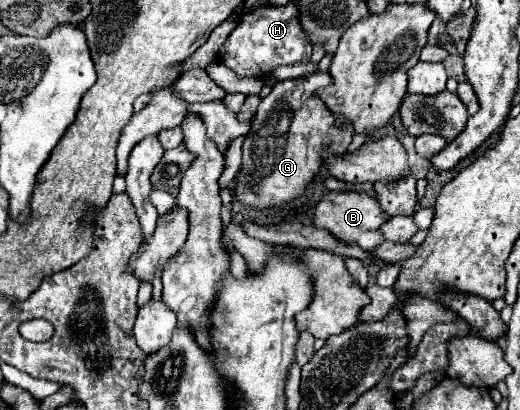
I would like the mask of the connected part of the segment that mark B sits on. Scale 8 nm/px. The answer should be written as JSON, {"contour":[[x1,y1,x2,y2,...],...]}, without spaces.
{"contour":[[328,192,314,212,314,224,318,228,326,228,334,232,334,236,340,236,340,240,354,240,356,244,362,244,366,250,374,250,378,244,384,242,384,236,380,234,380,226,388,220,388,214,382,210,378,198,368,196,366,192]]}

